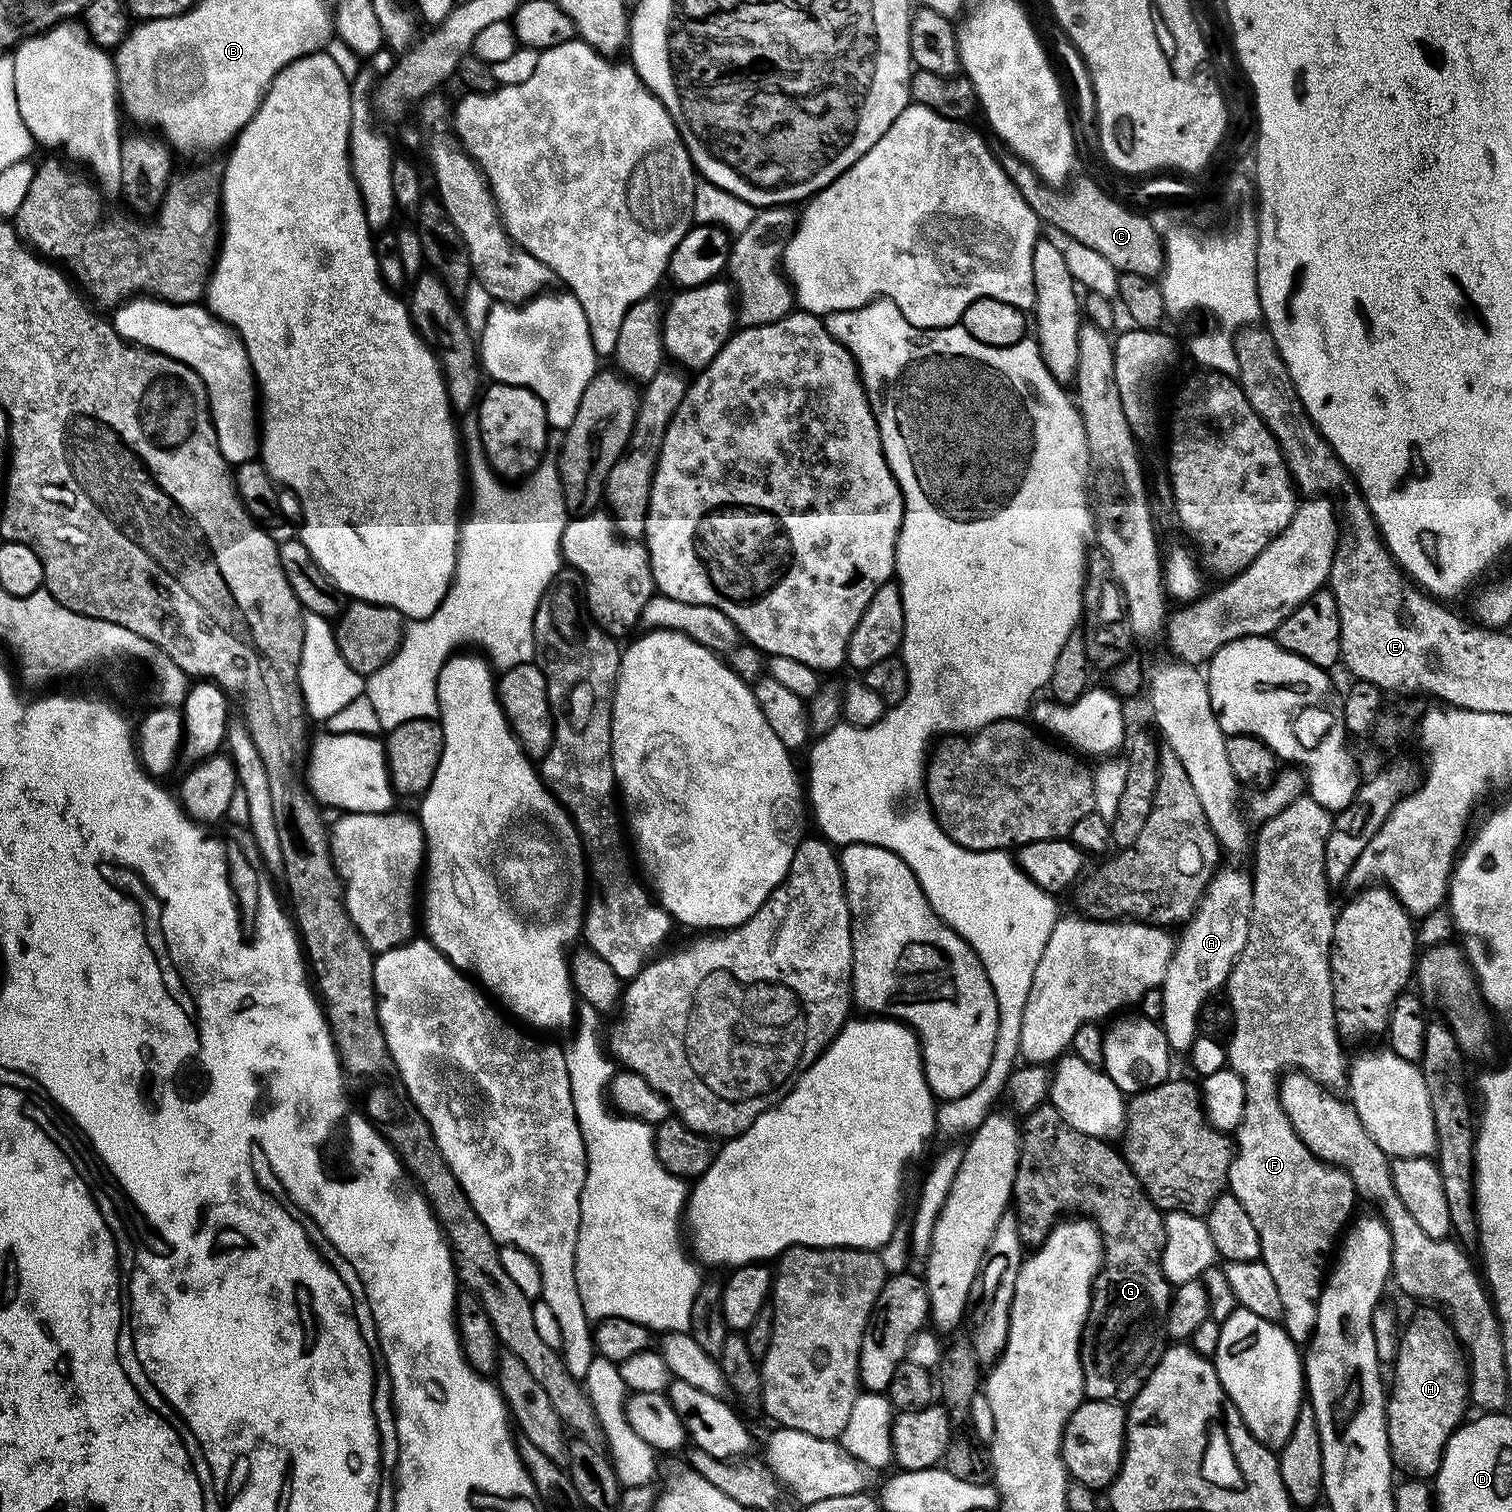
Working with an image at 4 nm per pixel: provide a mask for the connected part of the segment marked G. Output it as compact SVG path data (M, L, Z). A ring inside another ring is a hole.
M1051 1103L1041 1104L1022 1120L1020 1157L1011 1203L1016 1213L1018 1234L1028 1246L1041 1244L1065 1214L1083 1214L1100 1232L1104 1239L1104 1262L1100 1265L1096 1283L1092 1285L1092 1305L1088 1311L1088 1323L1084 1325L1084 1336L1080 1340L1084 1395L1089 1400L1131 1402L1164 1353L1173 1285L1165 1278L1160 1265L1166 1242L1164 1213L1144 1192L1123 1155L1108 1144L1111 1143L1107 1139L1074 1130L1074 1126L1067 1124Z

